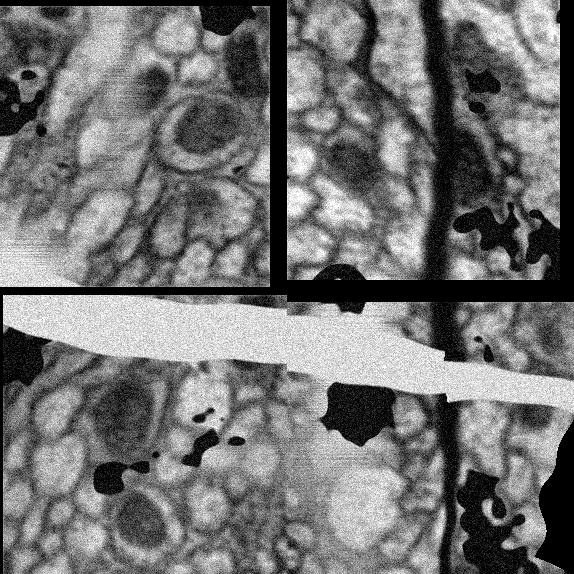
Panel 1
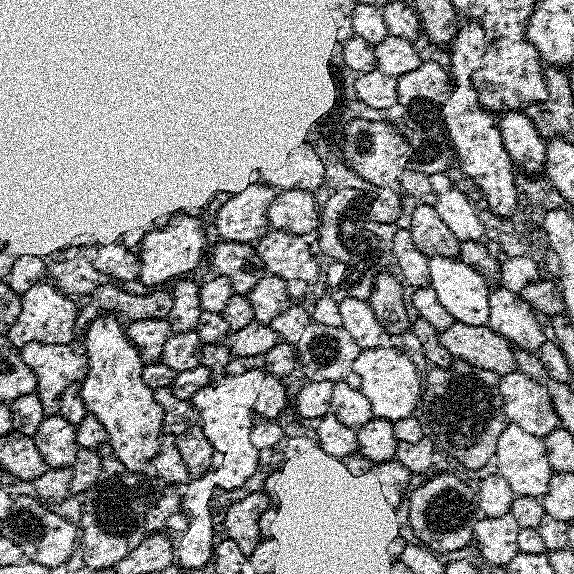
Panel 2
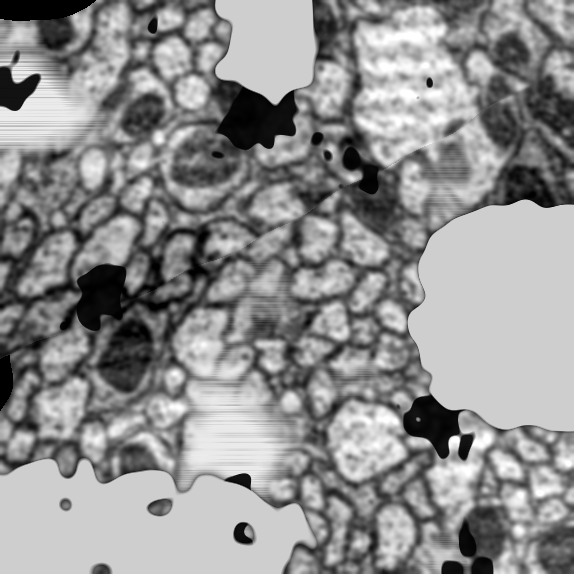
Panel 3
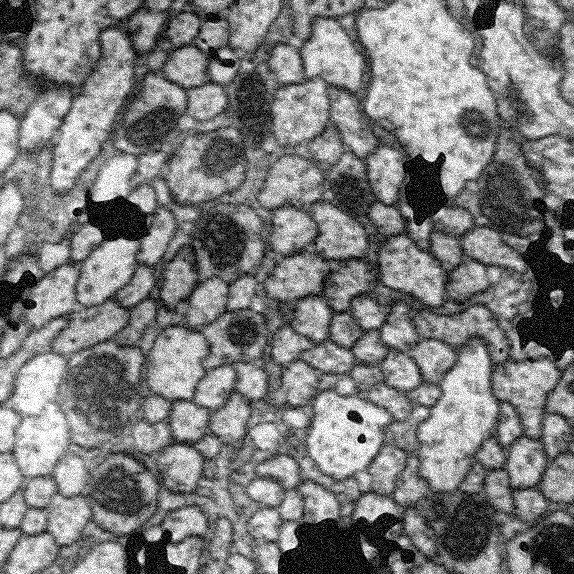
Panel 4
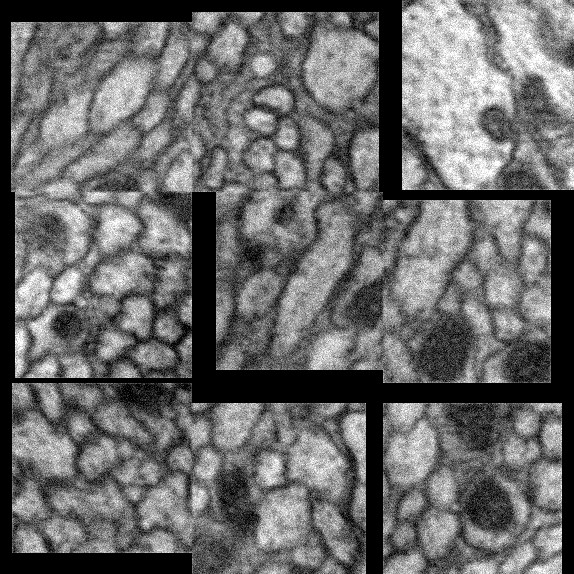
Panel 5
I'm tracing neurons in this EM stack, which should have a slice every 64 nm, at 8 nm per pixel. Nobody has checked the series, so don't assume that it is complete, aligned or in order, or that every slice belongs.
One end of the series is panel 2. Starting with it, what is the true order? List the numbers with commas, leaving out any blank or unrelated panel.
2, 4, 5, 1, 3

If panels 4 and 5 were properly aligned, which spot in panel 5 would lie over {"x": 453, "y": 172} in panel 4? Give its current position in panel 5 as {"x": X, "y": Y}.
{"x": 472, "y": 170}

